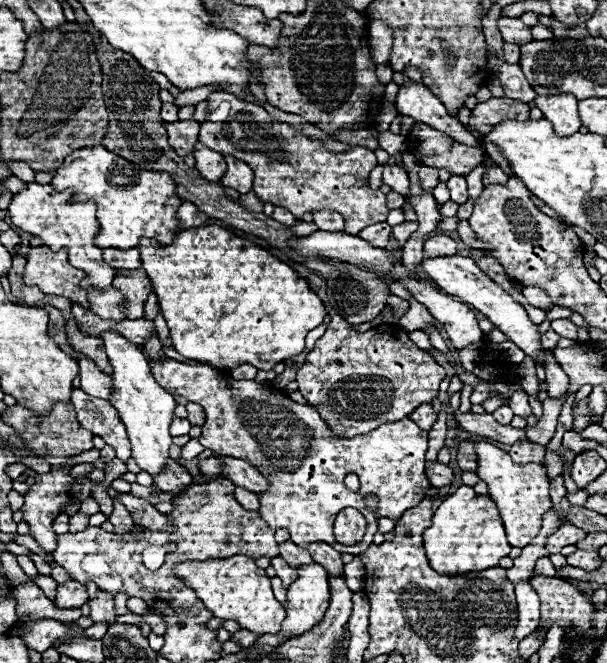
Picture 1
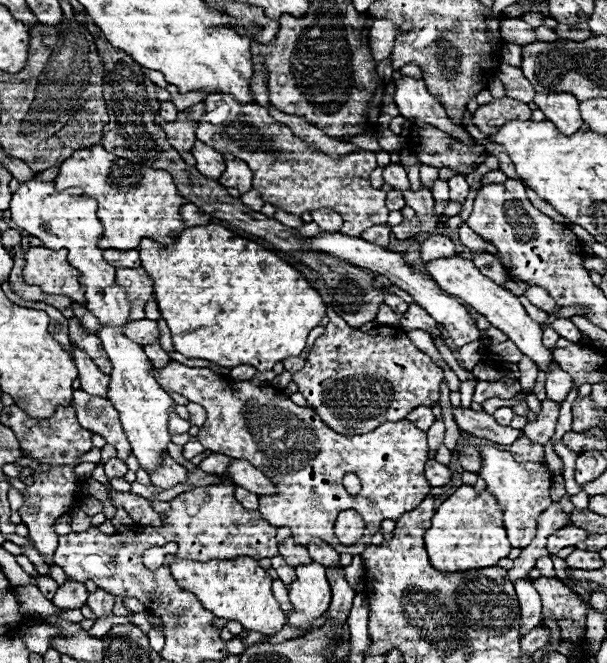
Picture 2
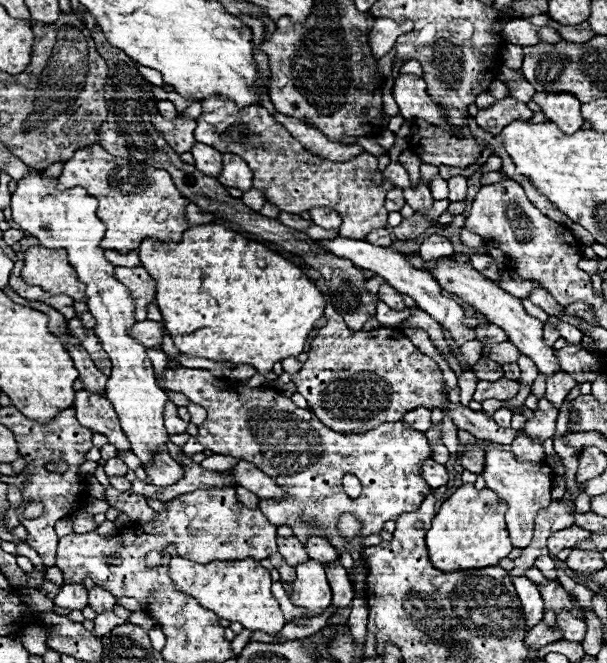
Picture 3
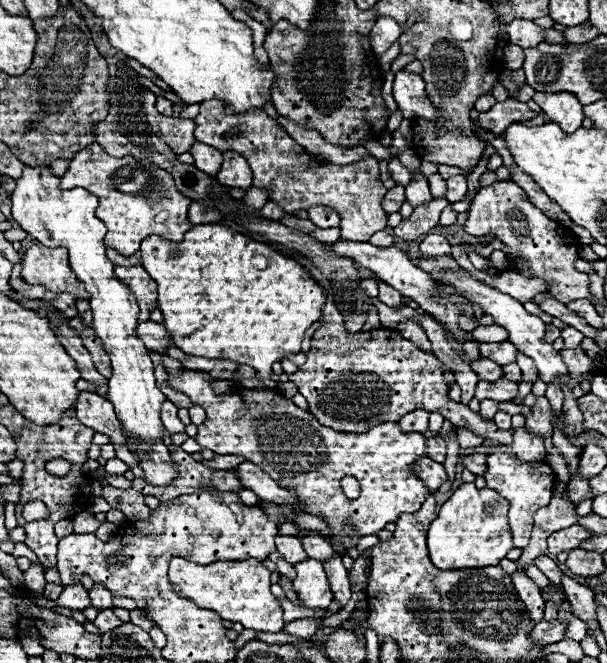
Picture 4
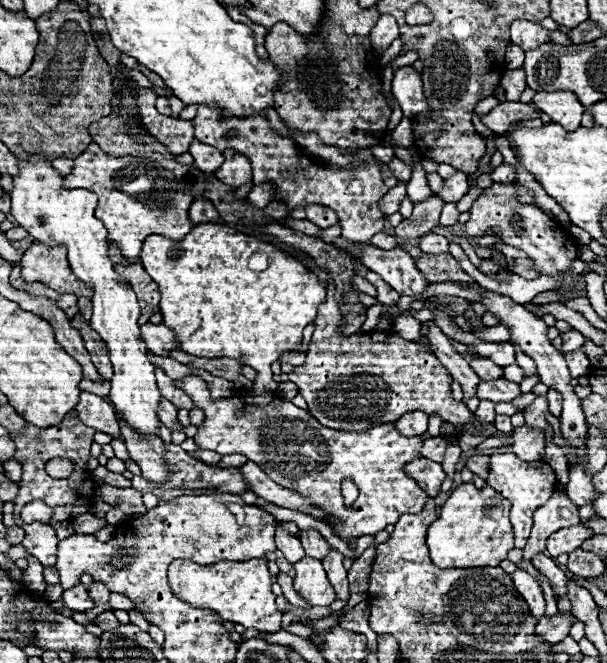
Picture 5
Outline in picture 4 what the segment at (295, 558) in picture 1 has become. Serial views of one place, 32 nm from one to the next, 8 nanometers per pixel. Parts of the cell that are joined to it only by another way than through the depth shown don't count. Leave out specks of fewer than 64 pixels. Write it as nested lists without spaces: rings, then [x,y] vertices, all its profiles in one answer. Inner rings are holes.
[[[276,536],[276,546],[278,546],[278,552],[282,554],[282,558],[290,564],[298,564],[308,558],[302,548],[302,542],[296,540],[296,536]]]

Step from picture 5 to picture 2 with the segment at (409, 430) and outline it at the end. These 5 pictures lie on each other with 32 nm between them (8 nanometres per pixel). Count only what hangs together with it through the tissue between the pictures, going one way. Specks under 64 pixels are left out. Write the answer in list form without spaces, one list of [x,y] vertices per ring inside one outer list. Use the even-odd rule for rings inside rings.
[[[420,406],[416,410],[412,410],[406,420],[412,420],[412,424],[416,424],[416,428],[420,430],[428,430],[434,424],[434,414],[430,406]]]

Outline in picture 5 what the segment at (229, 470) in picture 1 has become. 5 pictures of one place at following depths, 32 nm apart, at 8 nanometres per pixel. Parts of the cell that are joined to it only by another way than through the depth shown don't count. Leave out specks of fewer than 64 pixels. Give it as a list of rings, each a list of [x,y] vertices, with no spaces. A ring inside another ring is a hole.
[[[246,462],[240,466],[240,472],[248,484],[248,488],[262,500],[266,502],[272,502],[276,506],[282,506],[282,508],[290,508],[290,510],[296,510],[296,512],[304,512],[304,514],[310,514],[314,518],[320,518],[320,520],[326,520],[326,514],[316,510],[304,496],[288,490],[288,488],[282,488],[278,486],[274,480],[270,480],[256,464],[252,462]]]

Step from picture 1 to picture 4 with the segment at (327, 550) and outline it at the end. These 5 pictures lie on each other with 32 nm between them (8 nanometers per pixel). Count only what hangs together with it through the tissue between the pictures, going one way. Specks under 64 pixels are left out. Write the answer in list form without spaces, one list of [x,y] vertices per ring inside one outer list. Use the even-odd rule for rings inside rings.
[[[316,534],[306,536],[302,540],[302,544],[304,544],[306,554],[310,558],[314,558],[314,560],[320,560],[320,562],[326,562],[326,560],[330,560],[336,554],[334,548],[330,546],[330,542],[326,538],[322,538],[322,536],[316,536]]]

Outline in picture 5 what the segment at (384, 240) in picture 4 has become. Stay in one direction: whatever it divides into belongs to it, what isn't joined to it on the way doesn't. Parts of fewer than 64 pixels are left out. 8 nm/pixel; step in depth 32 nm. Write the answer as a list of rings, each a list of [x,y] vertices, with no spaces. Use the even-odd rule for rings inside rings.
[[[378,232],[376,236],[372,236],[370,242],[372,242],[374,246],[378,246],[378,248],[386,248],[386,250],[390,250],[390,248],[396,246],[396,238],[390,236],[390,234],[384,234],[384,232]]]

